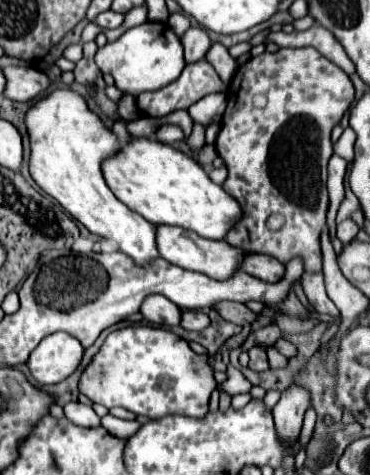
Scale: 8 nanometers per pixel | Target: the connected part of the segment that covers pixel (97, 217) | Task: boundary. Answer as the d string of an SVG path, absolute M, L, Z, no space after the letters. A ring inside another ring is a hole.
M57 89L27 111L25 123L31 137L29 171L33 181L93 235L113 239L119 251L129 255L135 265L151 267L161 257L157 249L157 227L127 209L107 187L101 163L119 153L121 145L101 119L89 111L85 99L71 89Z

